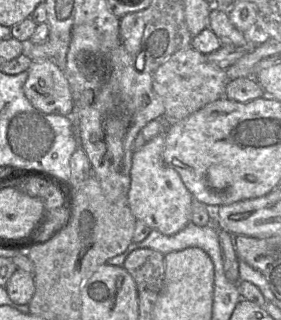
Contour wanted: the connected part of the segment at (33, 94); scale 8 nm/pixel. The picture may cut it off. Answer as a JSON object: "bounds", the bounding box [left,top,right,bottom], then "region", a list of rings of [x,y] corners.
{"bounds":[23,60,73,116],"region":[[[51,60],[32,61],[23,86],[26,98],[46,114],[70,116],[73,100],[67,79]]]}

